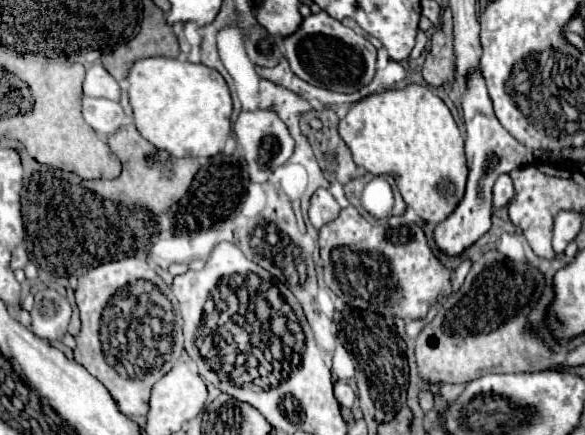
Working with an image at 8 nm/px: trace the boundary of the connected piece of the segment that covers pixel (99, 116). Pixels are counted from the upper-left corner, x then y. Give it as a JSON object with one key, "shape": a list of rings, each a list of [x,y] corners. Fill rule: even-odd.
{"shape":[[[126,78],[120,84],[120,100],[110,102],[106,98],[90,98],[82,95],[82,114],[86,122],[100,134],[100,136],[112,136],[124,122],[125,112],[121,106],[122,90],[128,92],[129,82]]]}

